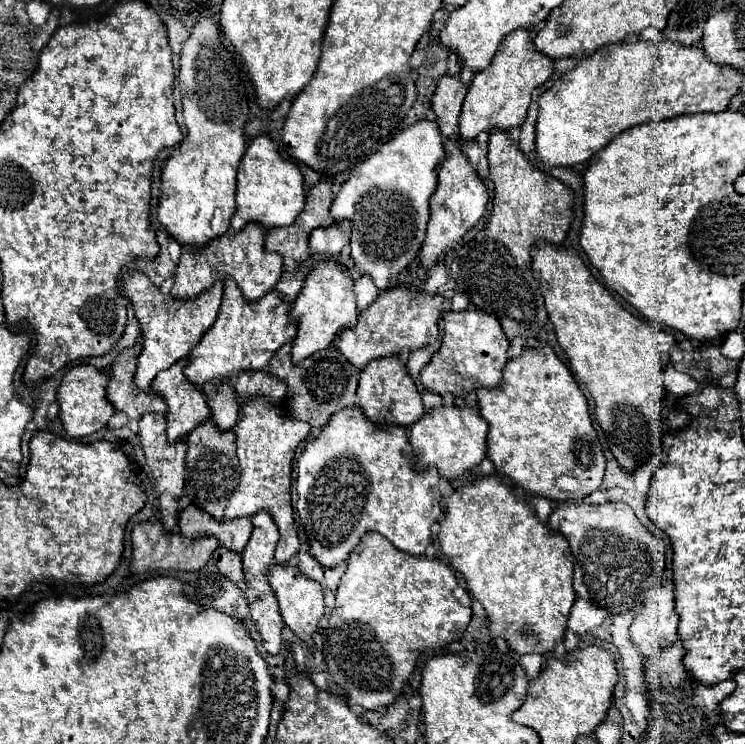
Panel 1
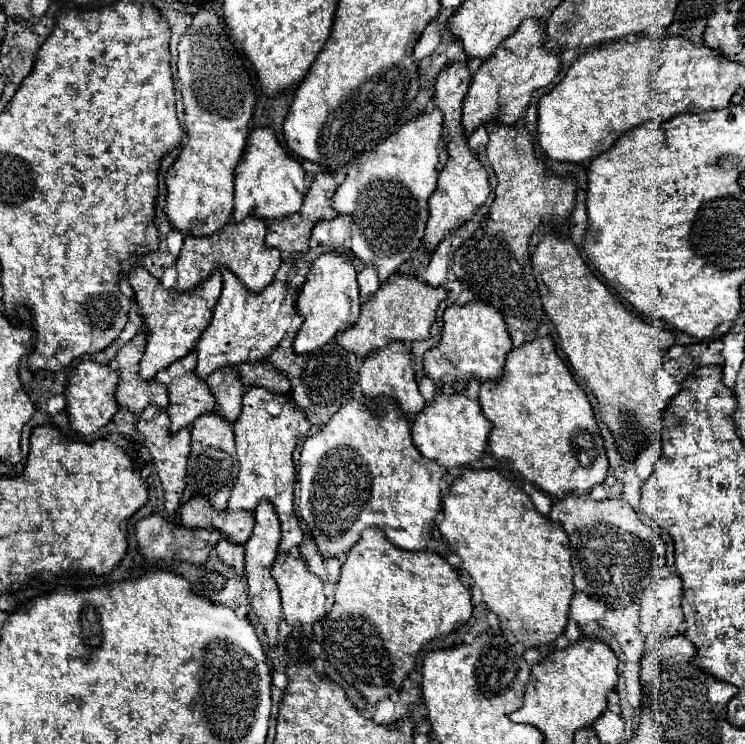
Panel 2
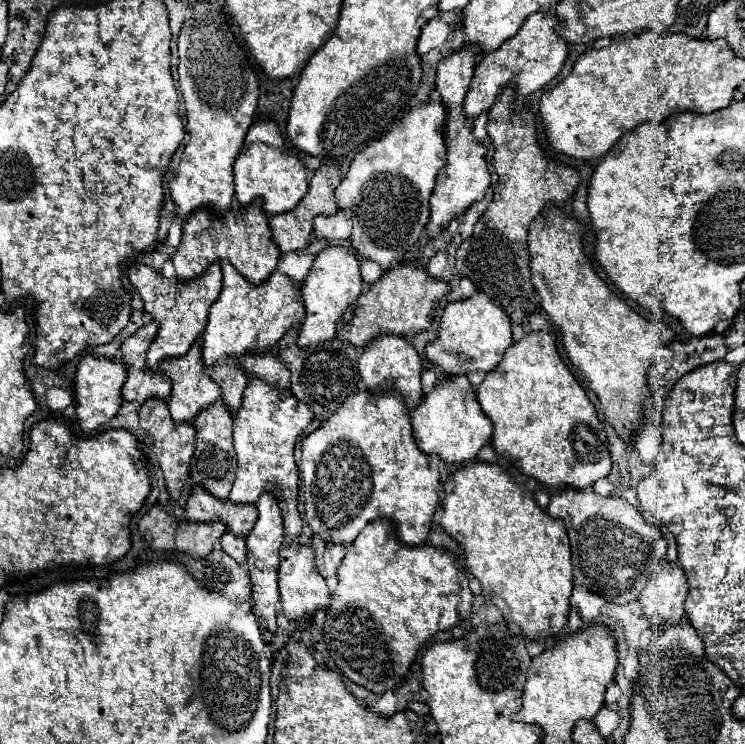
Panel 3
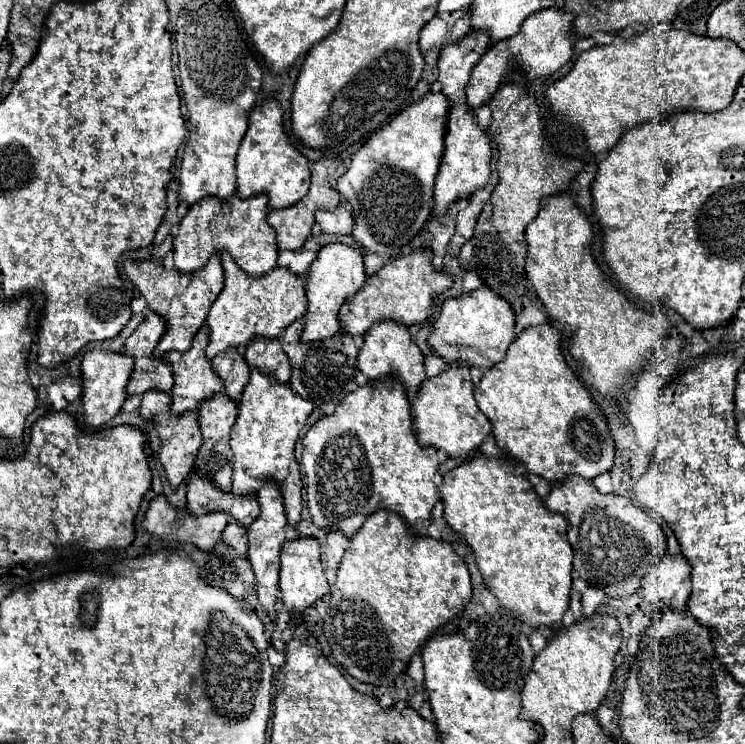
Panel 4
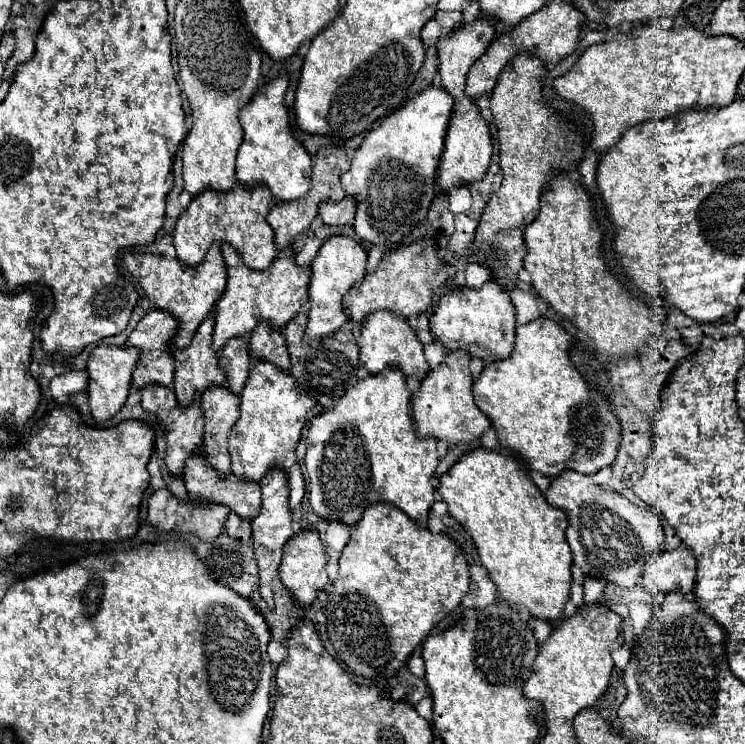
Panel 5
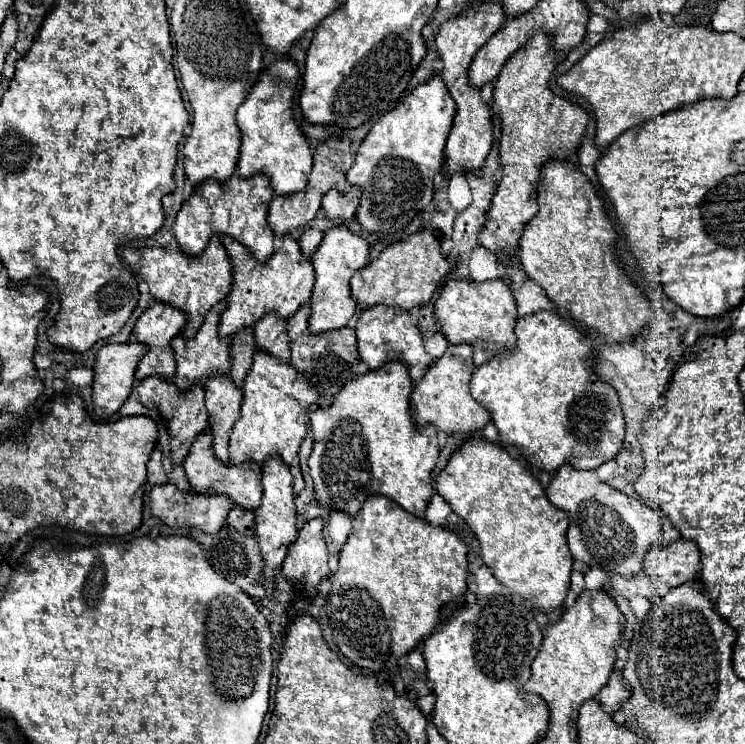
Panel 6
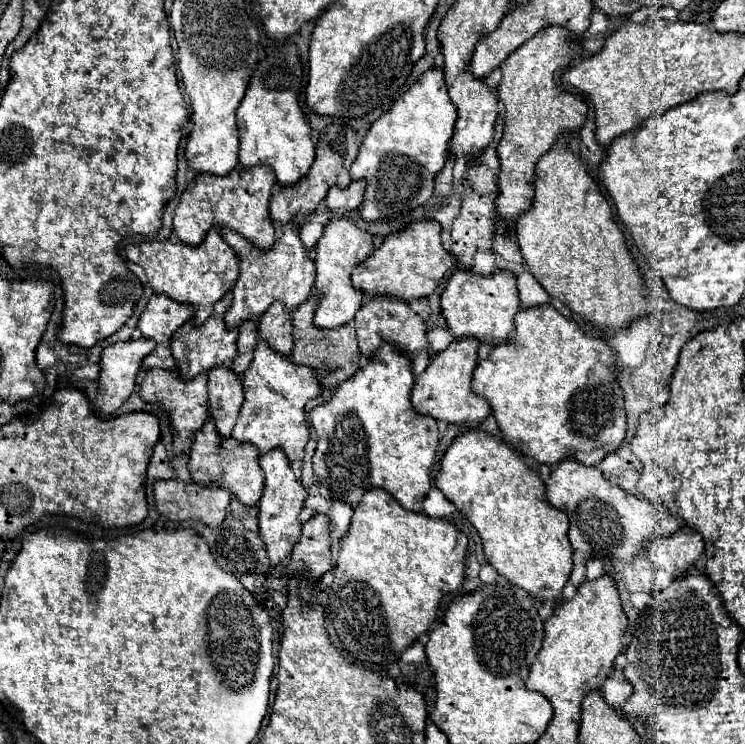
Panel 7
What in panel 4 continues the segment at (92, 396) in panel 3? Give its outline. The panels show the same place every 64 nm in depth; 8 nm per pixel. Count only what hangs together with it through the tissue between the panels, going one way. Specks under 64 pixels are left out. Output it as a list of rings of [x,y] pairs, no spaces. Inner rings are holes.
[[[90,350],[82,358],[82,408],[84,408],[84,426],[98,428],[112,420],[120,406],[126,400],[126,384],[132,372],[132,358],[126,354],[116,354],[108,350]]]

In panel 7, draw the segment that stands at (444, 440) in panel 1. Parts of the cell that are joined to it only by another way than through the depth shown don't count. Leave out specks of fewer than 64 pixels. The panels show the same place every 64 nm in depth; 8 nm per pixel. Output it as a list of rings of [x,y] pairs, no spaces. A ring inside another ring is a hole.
[[[462,338],[454,340],[444,352],[434,354],[430,358],[428,368],[416,378],[412,390],[412,406],[418,414],[460,426],[470,426],[470,424],[478,426],[490,416],[490,404],[486,404],[486,400],[482,400],[470,390],[472,372],[476,368],[476,350],[478,350],[476,340]]]

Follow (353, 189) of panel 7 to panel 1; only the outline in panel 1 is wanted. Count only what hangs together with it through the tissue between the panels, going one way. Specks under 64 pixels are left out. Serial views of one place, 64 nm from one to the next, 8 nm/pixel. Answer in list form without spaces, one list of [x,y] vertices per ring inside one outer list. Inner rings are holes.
[[[348,222],[342,224],[334,224],[328,228],[320,228],[314,230],[310,234],[310,248],[316,254],[324,254],[328,258],[338,256],[340,250],[350,242],[350,226]]]

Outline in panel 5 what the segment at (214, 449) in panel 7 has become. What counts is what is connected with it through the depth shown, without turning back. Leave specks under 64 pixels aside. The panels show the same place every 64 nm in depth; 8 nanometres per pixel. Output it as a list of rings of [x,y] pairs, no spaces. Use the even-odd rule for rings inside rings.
[[[200,450],[192,458],[188,458],[188,464],[184,468],[184,484],[192,504],[222,504],[244,520],[254,520],[260,514],[260,486],[252,486],[252,482],[244,482],[244,486],[240,486],[240,482],[236,482],[232,474],[228,478],[220,478],[216,470],[212,470],[212,466],[204,466]]]

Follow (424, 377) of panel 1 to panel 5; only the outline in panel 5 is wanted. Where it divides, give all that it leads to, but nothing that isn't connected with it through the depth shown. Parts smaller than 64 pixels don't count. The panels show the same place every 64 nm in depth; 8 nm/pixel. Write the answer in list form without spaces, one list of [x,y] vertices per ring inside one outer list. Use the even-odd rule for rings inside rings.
[[[486,282],[482,288],[462,288],[444,294],[430,318],[430,334],[446,352],[464,350],[470,358],[480,358],[484,362],[496,362],[510,356],[514,348],[514,330],[514,306],[508,292],[504,292],[496,282]]]

